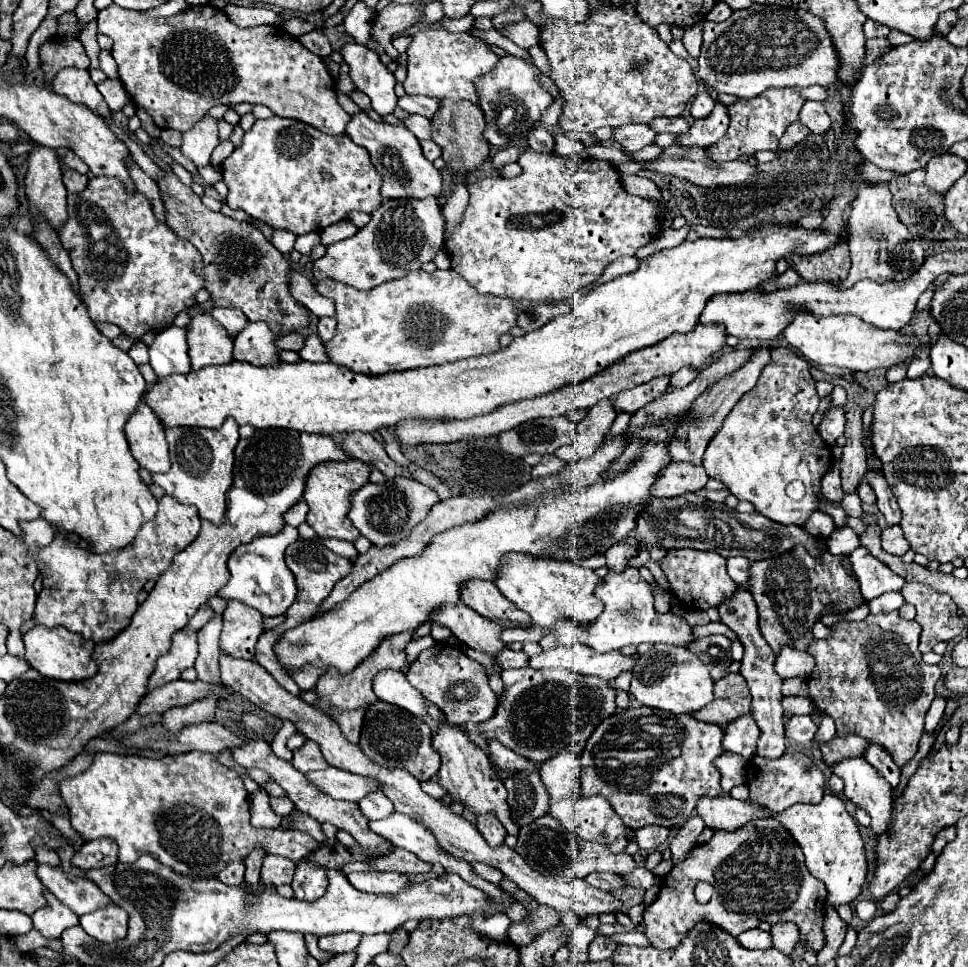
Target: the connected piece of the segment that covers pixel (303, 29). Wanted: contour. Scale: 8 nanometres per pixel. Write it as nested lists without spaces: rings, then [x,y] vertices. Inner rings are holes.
[[[289,19],[289,21],[285,21],[283,23],[283,29],[287,29],[293,37],[301,37],[303,33],[309,33],[309,31],[313,31],[315,29],[315,25],[313,23],[309,23],[309,21],[303,21],[303,19]]]

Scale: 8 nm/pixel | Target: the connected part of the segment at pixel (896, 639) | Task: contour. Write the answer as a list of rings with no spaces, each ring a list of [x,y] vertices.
[[[891,611],[891,613],[869,615],[869,617],[865,617],[863,621],[837,621],[837,623],[831,625],[831,635],[829,635],[829,637],[825,637],[823,641],[811,641],[809,647],[807,647],[807,653],[813,655],[813,657],[815,657],[815,663],[817,663],[815,669],[813,669],[813,673],[807,677],[809,699],[811,699],[823,713],[827,713],[827,715],[833,717],[833,721],[835,721],[835,725],[837,725],[837,735],[841,735],[841,737],[843,737],[843,735],[859,735],[859,737],[867,739],[869,743],[873,743],[873,745],[881,745],[881,747],[893,757],[893,761],[895,761],[899,767],[903,767],[905,763],[909,763],[909,761],[915,757],[917,749],[919,749],[919,737],[921,737],[923,727],[925,727],[925,713],[927,713],[931,701],[935,699],[935,683],[941,679],[941,669],[939,669],[937,665],[927,665],[927,663],[921,659],[921,655],[919,655],[919,649],[917,649],[917,645],[919,645],[919,631],[921,631],[921,627],[919,627],[917,621],[905,621],[905,619],[899,617],[899,611]]]

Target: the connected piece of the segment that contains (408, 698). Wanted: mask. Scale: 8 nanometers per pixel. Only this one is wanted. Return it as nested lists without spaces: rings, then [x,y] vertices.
[[[393,669],[379,671],[373,677],[373,691],[381,701],[403,707],[405,711],[411,711],[417,717],[425,715],[423,695],[419,695],[419,691],[411,687],[403,671],[393,671]]]

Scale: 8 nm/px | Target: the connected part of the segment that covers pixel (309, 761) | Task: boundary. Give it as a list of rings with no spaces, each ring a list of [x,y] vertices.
[[[309,739],[303,743],[303,747],[299,747],[293,753],[291,763],[301,773],[309,773],[309,771],[315,771],[315,769],[327,769],[329,767],[329,763],[323,759],[323,755],[319,755],[317,743],[309,741]]]

